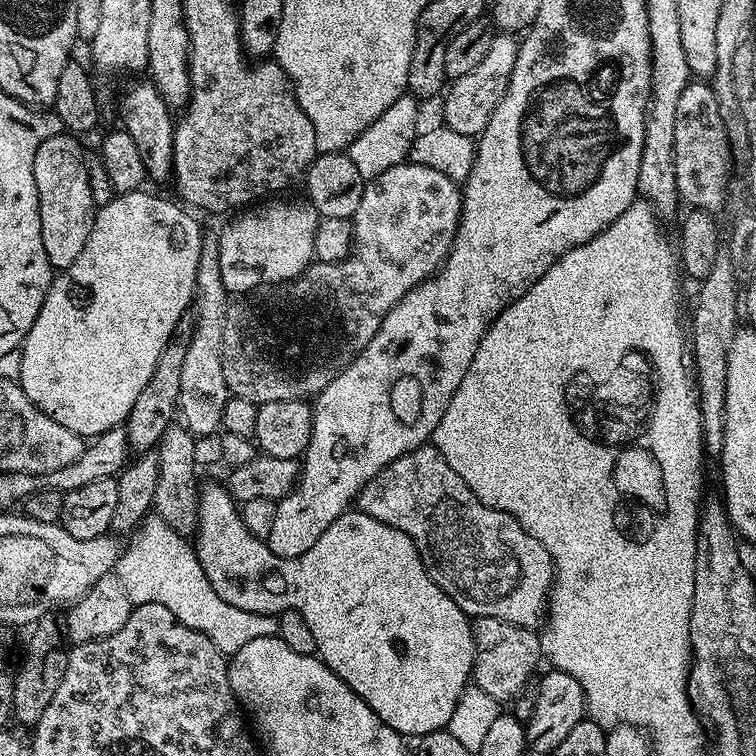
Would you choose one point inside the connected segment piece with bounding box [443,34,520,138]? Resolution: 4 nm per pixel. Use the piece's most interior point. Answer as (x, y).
(471, 102)

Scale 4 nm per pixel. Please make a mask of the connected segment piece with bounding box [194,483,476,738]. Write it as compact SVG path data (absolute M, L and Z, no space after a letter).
M223 483L208 484L205 488L203 485L199 489L196 501L194 551L210 586L214 586L214 594L218 594L218 598L238 606L238 610L257 612L267 616L279 614L286 610L298 610L298 614L302 614L302 618L306 618L306 622L314 634L316 655L319 656L320 661L330 670L334 670L334 674L338 674L338 678L342 678L342 682L346 682L346 686L350 686L350 690L354 690L354 694L358 694L358 698L362 698L362 702L366 702L366 706L370 706L370 710L374 710L374 714L378 714L378 718L382 718L382 722L386 722L386 726L390 726L405 738L419 738L431 732L447 729L450 718L460 701L460 696L464 689L469 687L470 677L476 662L472 620L433 582L414 546L414 542L409 536L402 534L402 530L394 530L394 526L386 526L382 522L378 522L378 518L365 512L349 510L342 513L329 526L326 534L322 534L322 538L318 538L318 542L314 542L314 546L310 546L310 550L306 554L287 560L274 554L269 550L265 541L259 540L254 534L250 534L246 530L246 522L242 522L240 517L238 501L230 495Z

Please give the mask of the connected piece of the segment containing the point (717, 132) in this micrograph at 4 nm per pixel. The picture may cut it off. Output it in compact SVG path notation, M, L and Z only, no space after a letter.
M689 82L678 98L678 118L674 118L674 174L681 201L692 208L717 210L728 200L728 183L732 180L732 152L734 145L728 138L726 112L708 82Z

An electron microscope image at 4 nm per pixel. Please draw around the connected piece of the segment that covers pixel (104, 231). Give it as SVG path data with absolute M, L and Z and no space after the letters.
M148 191L121 192L116 194L112 201L97 207L94 226L90 230L90 238L86 238L86 246L82 246L82 254L78 254L78 258L74 258L74 262L70 262L70 266L53 279L42 302L42 310L38 310L38 318L34 318L34 326L30 326L19 349L22 366L18 383L21 390L28 395L30 402L38 406L38 410L54 418L58 426L66 426L66 430L74 430L74 434L85 438L100 436L106 430L121 427L127 421L138 394L142 394L142 386L150 382L150 374L154 374L154 366L158 366L158 358L166 342L174 334L178 322L189 311L196 295L198 258L202 254L205 233L200 232L199 222L191 216L193 213L187 207L181 206L175 199L163 200L162 197Z

